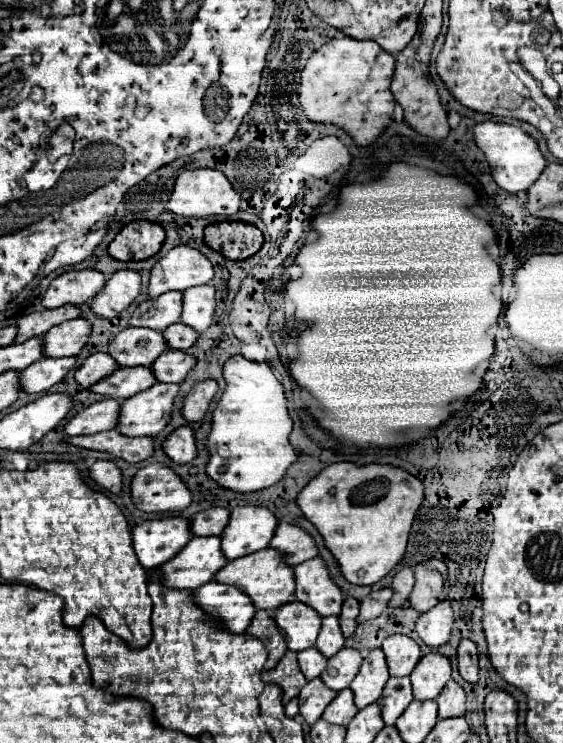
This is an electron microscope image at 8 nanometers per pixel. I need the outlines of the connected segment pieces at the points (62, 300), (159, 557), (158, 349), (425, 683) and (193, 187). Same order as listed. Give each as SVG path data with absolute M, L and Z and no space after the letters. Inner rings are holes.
M94 269L66 271L50 283L50 287L42 299L42 305L46 309L56 309L66 303L80 307L80 305L88 303L104 287L104 283L106 283L104 275Z
M184 517L150 519L132 529L132 545L144 569L154 569L166 563L190 539L190 521Z
M128 327L120 331L108 345L108 355L120 367L150 367L158 355L168 349L162 333L142 327Z
M436 651L426 653L414 667L410 681L412 681L412 689L414 689L414 699L418 699L418 701L436 699L438 693L444 689L444 685L450 681L448 657L436 653Z
M194 169L182 171L174 183L174 191L166 203L166 211L180 215L180 217L208 217L220 215L230 217L240 209L240 195L232 189L224 173L216 169Z

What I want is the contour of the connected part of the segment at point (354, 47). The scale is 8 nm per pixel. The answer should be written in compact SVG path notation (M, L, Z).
M334 37L328 43L324 43L318 51L314 51L302 69L298 97L300 97L304 117L312 123L336 125L344 129L358 147L368 147L386 131L386 125L392 119L396 107L396 101L390 93L392 75L394 75L394 57L382 51L378 43L354 41L350 37Z

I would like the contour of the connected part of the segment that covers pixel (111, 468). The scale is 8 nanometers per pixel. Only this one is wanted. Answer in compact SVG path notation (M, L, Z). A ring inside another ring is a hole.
M96 461L88 469L88 477L112 495L118 495L122 491L122 473L112 461Z

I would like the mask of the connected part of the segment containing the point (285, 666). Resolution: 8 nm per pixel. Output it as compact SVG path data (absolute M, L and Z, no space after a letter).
M286 651L286 655L280 659L280 663L272 671L264 671L262 681L276 683L282 689L282 703L284 705L290 699L294 699L300 693L300 689L306 685L306 679L298 667L294 651Z

